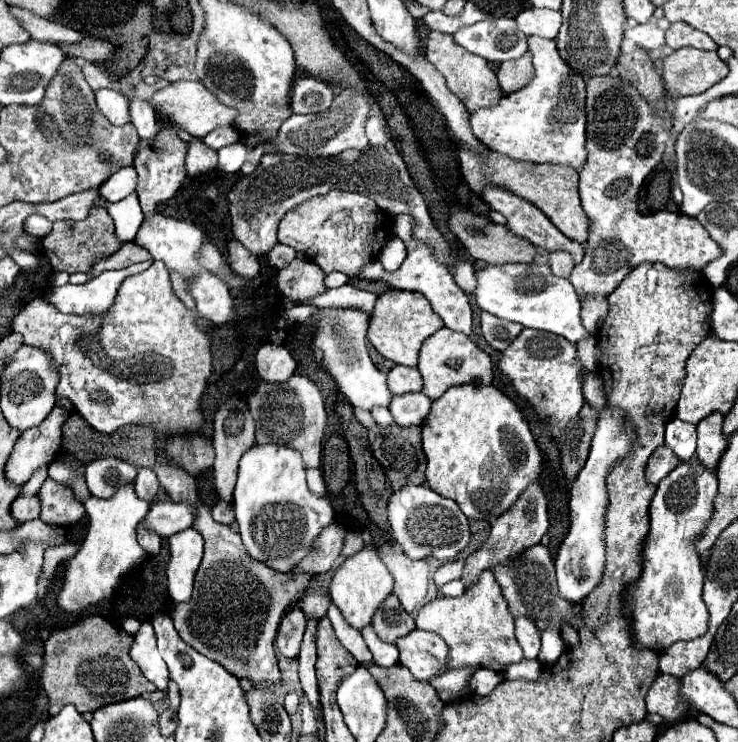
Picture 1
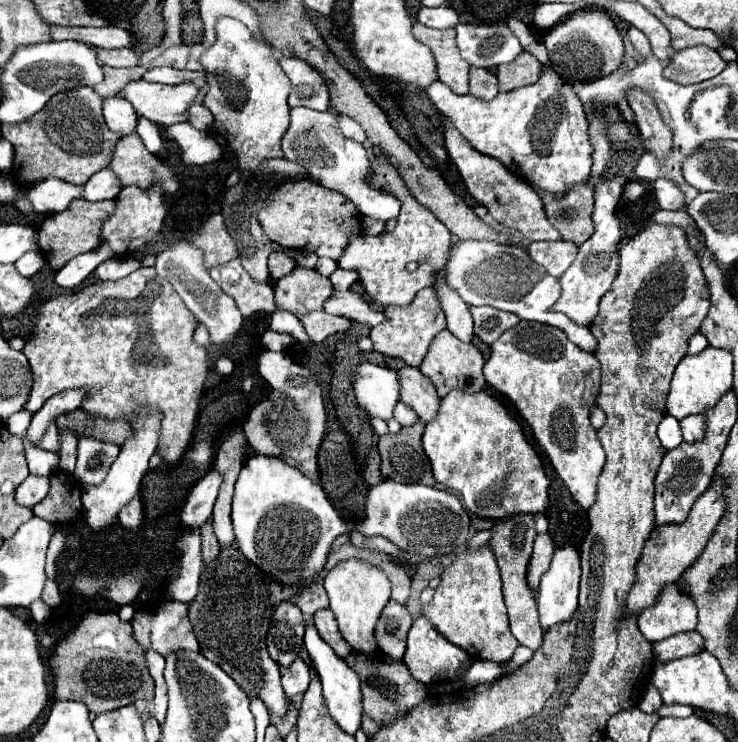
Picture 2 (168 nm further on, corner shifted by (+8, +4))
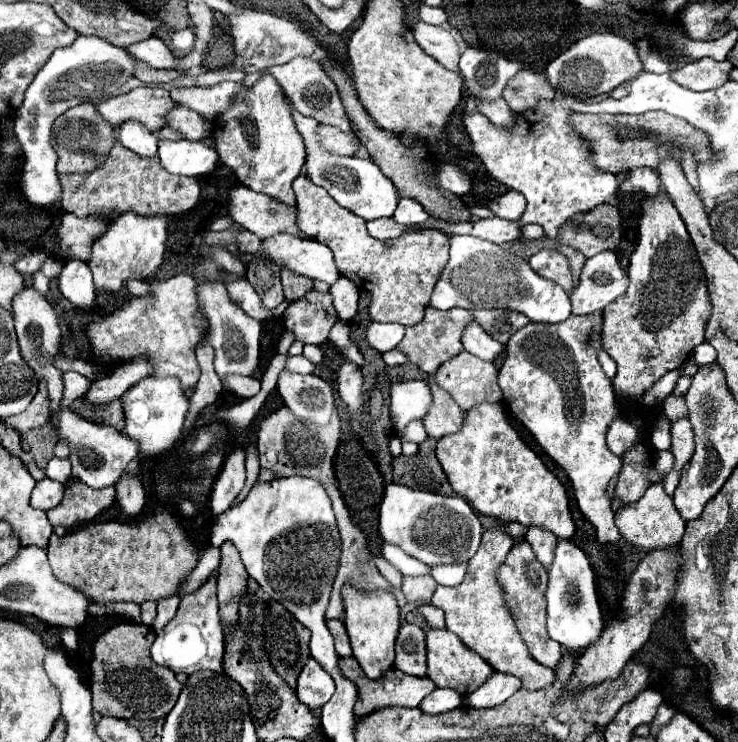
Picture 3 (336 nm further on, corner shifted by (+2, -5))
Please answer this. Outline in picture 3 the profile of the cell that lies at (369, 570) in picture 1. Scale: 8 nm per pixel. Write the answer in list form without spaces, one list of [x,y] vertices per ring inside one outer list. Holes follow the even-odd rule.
[[[344,588],[346,602],[344,624],[350,636],[354,658],[360,662],[364,674],[378,680],[386,670],[394,666],[394,642],[400,630],[400,608],[390,592],[356,592],[356,588]]]

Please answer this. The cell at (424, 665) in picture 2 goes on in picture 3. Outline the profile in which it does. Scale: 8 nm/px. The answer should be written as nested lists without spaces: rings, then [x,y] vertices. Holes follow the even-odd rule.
[[[446,628],[428,630],[426,640],[428,640],[428,674],[426,676],[432,678],[432,682],[438,688],[452,688],[464,696],[464,694],[478,690],[488,680],[488,676],[492,676],[494,668],[478,652],[464,646],[462,640],[458,640],[454,636],[454,632],[450,632]]]

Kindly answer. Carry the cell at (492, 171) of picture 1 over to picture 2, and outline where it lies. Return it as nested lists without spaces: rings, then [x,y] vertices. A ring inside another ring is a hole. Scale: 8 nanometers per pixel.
[[[588,183],[572,185],[562,197],[540,191],[540,199],[544,201],[544,211],[550,223],[562,233],[566,241],[582,245],[592,235],[592,191],[594,189]]]

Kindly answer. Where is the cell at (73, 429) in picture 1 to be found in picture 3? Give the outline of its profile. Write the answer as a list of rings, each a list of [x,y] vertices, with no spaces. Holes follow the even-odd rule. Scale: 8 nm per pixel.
[[[80,396],[80,398],[74,400],[72,410],[78,412],[78,414],[82,414],[88,420],[110,424],[116,430],[124,428],[124,412],[122,412],[122,402],[120,400],[112,400],[112,402],[104,404],[104,406],[94,406],[94,404],[88,404],[84,400],[84,396]]]

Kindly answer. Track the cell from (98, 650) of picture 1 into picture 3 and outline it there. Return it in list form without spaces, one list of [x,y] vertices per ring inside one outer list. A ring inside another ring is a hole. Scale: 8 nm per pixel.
[[[118,624],[96,640],[94,658],[90,664],[94,694],[92,704],[96,712],[124,720],[158,720],[168,716],[184,686],[176,680],[172,670],[158,666],[150,658],[150,646],[154,640],[154,630],[144,624]]]

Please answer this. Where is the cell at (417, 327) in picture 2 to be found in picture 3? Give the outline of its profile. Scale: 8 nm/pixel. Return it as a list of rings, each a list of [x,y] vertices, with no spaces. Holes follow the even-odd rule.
[[[426,308],[426,316],[420,324],[416,326],[410,326],[406,328],[406,336],[404,340],[398,344],[398,350],[406,352],[410,362],[414,362],[416,366],[420,366],[424,372],[428,374],[434,374],[444,362],[452,360],[454,356],[458,356],[464,346],[462,346],[462,332],[464,328],[474,320],[472,312],[470,310],[464,310],[464,308],[452,308],[448,312],[440,312],[436,308]]]

